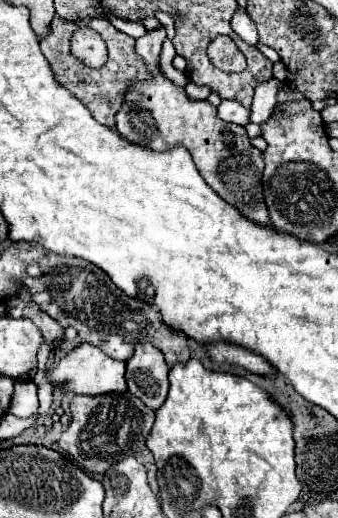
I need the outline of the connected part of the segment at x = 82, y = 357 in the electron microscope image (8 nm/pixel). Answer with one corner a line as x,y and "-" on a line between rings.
81,344
73,352
61,358
59,366
47,374
49,382
53,386
63,386
69,392
75,394
89,394
89,396
99,396
99,394
115,394
115,392
125,392
127,382
125,382
125,362
113,360
105,354
101,354
99,348
91,344

